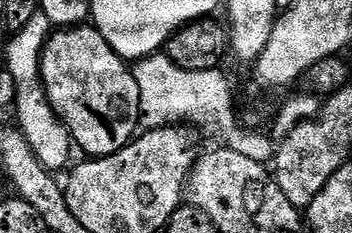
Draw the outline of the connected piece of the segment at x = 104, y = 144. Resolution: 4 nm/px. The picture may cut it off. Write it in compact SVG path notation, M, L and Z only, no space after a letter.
M84 24L70 28L59 28L47 39L43 49L43 86L47 89L47 98L55 109L76 147L84 150L84 155L91 158L104 158L113 152L121 152L136 137L140 129L139 109L141 108L141 92L137 88L132 67L101 36L94 25Z

